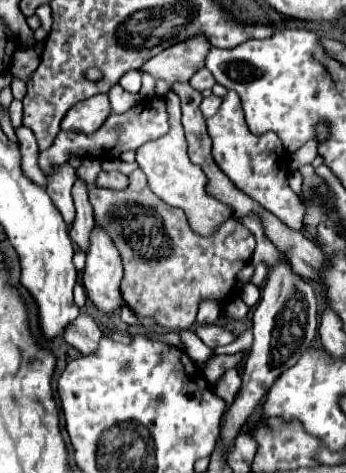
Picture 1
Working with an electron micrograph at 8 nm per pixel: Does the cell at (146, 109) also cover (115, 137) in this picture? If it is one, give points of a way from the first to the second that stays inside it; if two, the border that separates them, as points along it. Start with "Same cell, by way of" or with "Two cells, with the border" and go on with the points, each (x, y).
Same cell, by way of (138, 129), (114, 135)

